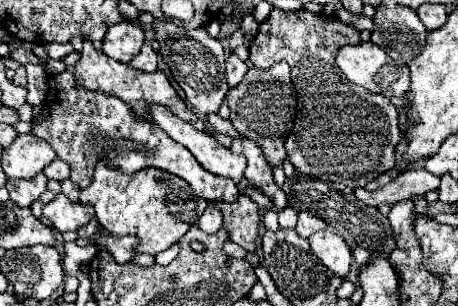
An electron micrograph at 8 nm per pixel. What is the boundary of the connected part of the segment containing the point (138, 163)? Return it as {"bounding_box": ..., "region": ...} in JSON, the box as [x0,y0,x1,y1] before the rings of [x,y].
{"bounding_box":[31,71,239,203],"region":[[[69,71],[49,77],[47,105],[49,119],[35,121],[31,133],[45,139],[55,149],[57,157],[69,163],[71,181],[79,189],[85,189],[91,183],[95,163],[103,159],[111,167],[119,167],[125,173],[135,173],[145,167],[159,167],[175,173],[183,177],[193,187],[193,191],[208,202],[235,203],[239,197],[235,181],[207,173],[207,169],[203,169],[183,145],[171,141],[171,137],[167,137],[167,133],[163,133],[163,129],[159,129],[155,123],[137,119],[137,115],[131,113],[131,107],[117,97],[107,97],[101,91],[79,87],[73,81],[73,73]]]}

